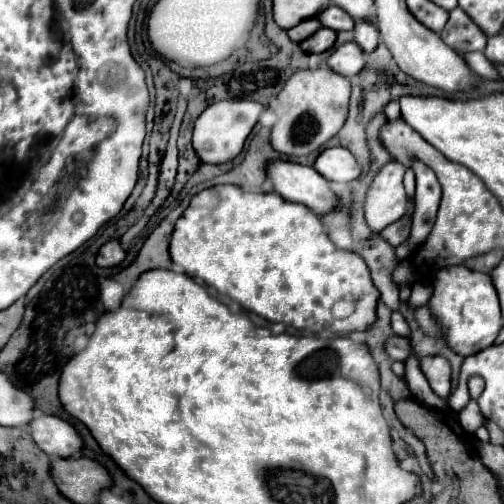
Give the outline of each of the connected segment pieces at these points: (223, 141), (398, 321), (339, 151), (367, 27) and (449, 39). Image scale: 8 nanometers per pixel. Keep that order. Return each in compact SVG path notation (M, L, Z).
M228 99L228 101L218 101L210 105L194 123L194 135L192 135L192 145L200 157L202 163L224 163L234 159L246 141L250 133L246 133L246 125L256 125L264 105L256 101L246 101L246 99Z
M394 311L392 313L391 325L394 333L399 333L401 336L404 336L405 333L411 333L409 326L407 326L407 321L405 320L404 316L398 311Z
M328 147L328 149L324 149L318 155L314 167L328 181L344 181L344 183L348 183L352 179L358 179L358 175L362 173L362 165L344 147Z
M356 23L356 43L364 53L372 53L372 49L378 47L378 29L372 23Z
M460 7L450 11L450 19L444 31L440 33L440 37L448 47L452 47L460 55L472 53L472 51L484 51L484 45L488 39Z

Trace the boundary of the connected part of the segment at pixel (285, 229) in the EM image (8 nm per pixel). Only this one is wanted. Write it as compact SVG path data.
M216 185L210 189L200 191L192 201L190 207L182 213L182 217L176 221L176 229L172 233L170 239L170 255L172 261L182 265L184 271L190 277L200 277L204 279L208 285L216 287L220 294L228 295L231 299L238 302L245 310L266 318L270 322L280 322L287 326L292 326L297 330L306 329L314 333L320 333L324 329L331 329L333 331L364 331L368 329L368 325L372 325L372 321L376 321L376 303L378 303L378 291L372 285L372 277L368 277L368 267L364 265L364 259L352 251L344 251L330 241L330 237L326 235L322 221L318 215L314 215L308 207L298 205L298 203L290 203L286 199L282 199L278 193L248 193L242 191L240 187L234 185Z

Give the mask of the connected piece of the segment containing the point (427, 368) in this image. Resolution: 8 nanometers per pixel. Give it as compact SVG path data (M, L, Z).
M422 357L422 371L440 399L450 395L450 363L444 357Z

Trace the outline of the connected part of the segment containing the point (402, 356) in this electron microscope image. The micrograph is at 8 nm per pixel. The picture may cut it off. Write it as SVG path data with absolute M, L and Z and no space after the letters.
M398 335L388 337L388 345L384 345L384 351L386 351L388 357L394 359L394 361L406 361L406 357L412 355L412 347L410 347L408 339L398 337Z

